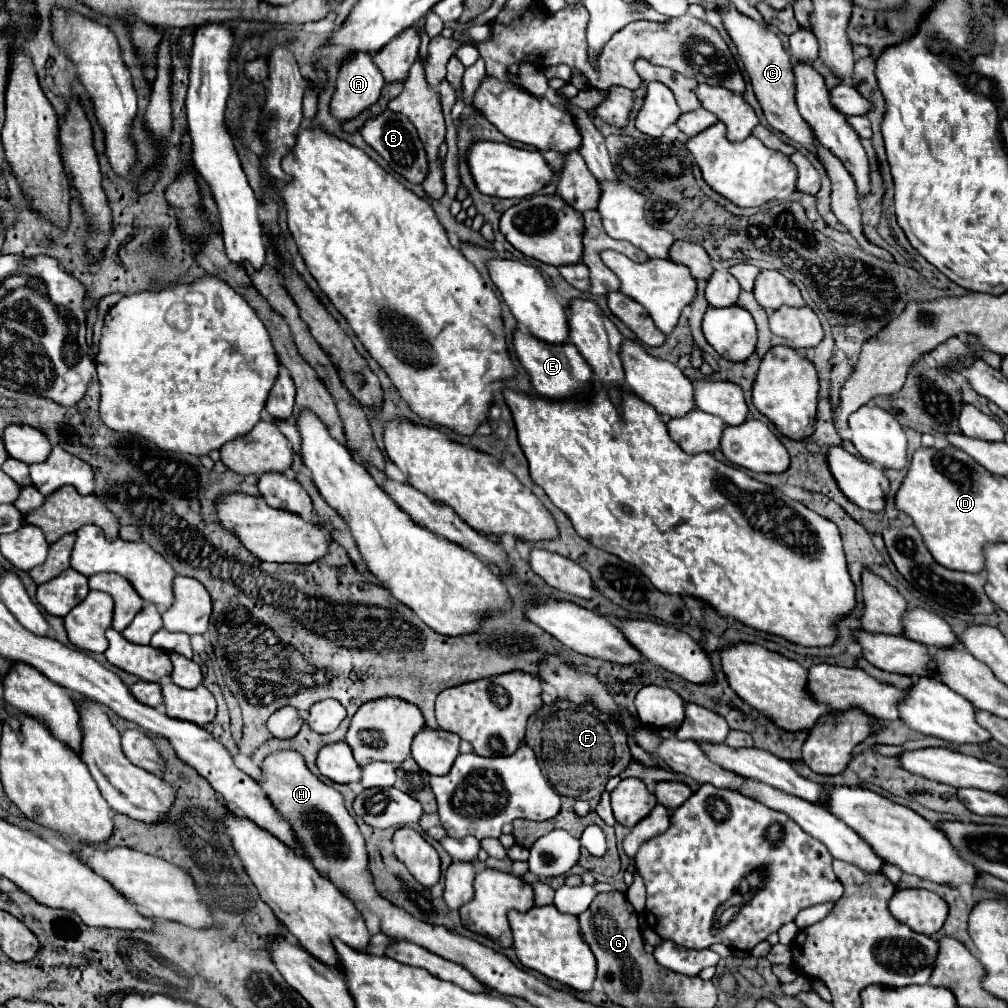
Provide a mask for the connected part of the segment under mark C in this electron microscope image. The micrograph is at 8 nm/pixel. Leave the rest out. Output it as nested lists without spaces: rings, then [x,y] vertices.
[[[725,6],[719,10],[727,30],[729,30],[729,36],[731,40],[735,42],[737,50],[739,50],[739,56],[743,60],[743,66],[745,66],[745,72],[749,74],[751,78],[751,84],[753,84],[753,90],[757,94],[757,100],[763,108],[763,114],[769,122],[771,128],[783,132],[789,140],[805,146],[811,154],[817,156],[817,140],[815,140],[815,134],[811,130],[811,126],[803,120],[803,116],[799,114],[797,110],[797,104],[795,104],[795,80],[793,80],[793,62],[791,58],[787,56],[787,52],[783,50],[781,46],[781,40],[765,26],[765,24],[759,24],[755,22],[753,18],[741,14],[735,10],[735,6]]]

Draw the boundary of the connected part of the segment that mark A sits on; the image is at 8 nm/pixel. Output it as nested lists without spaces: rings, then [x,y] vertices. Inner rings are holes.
[[[359,52],[347,60],[337,72],[337,84],[331,98],[331,114],[347,122],[379,100],[383,76],[375,68],[371,54]]]

